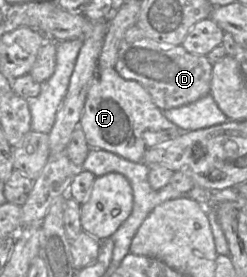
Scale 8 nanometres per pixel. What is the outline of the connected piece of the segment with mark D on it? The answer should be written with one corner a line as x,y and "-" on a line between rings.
136,25
125,32
115,64
117,73
140,83
161,111
193,103
210,94
212,67
207,56
190,53
182,45
162,45
148,38

